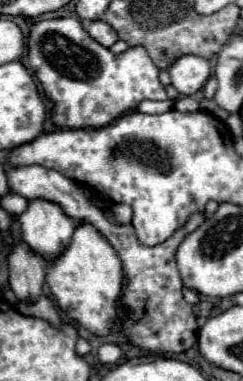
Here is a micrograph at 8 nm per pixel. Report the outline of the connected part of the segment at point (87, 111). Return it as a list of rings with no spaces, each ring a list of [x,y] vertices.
[[[74,17],[46,19],[30,27],[26,41],[28,63],[36,73],[46,97],[54,103],[52,119],[62,129],[100,129],[134,111],[144,99],[166,99],[158,81],[158,67],[144,47],[132,47],[120,55],[96,43]]]

